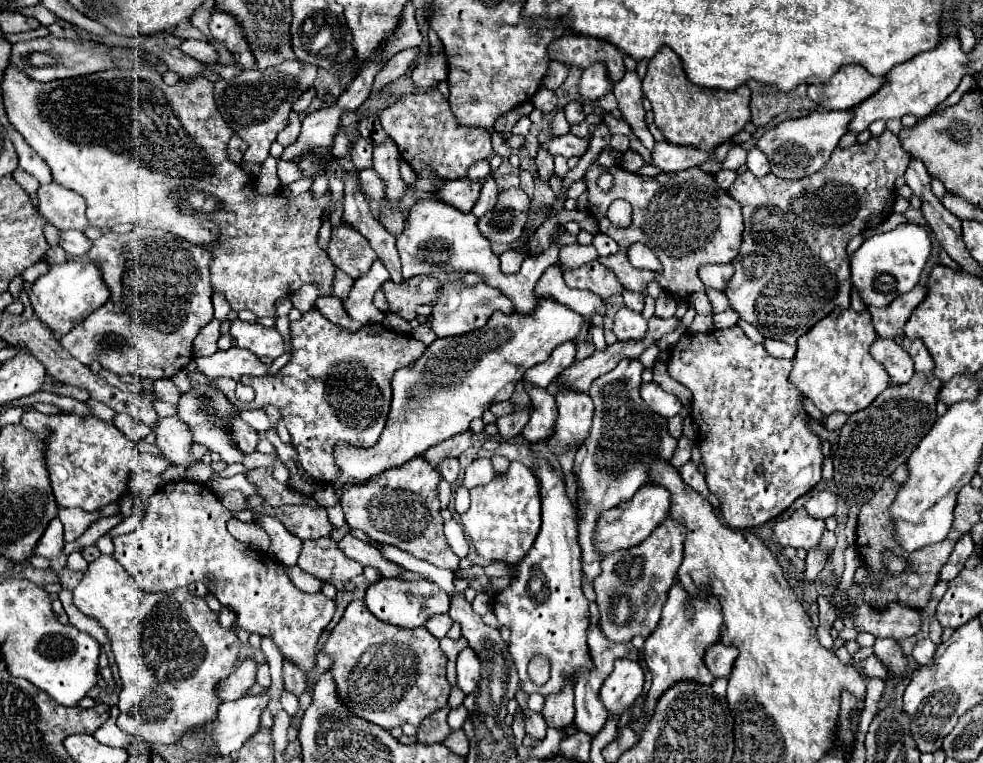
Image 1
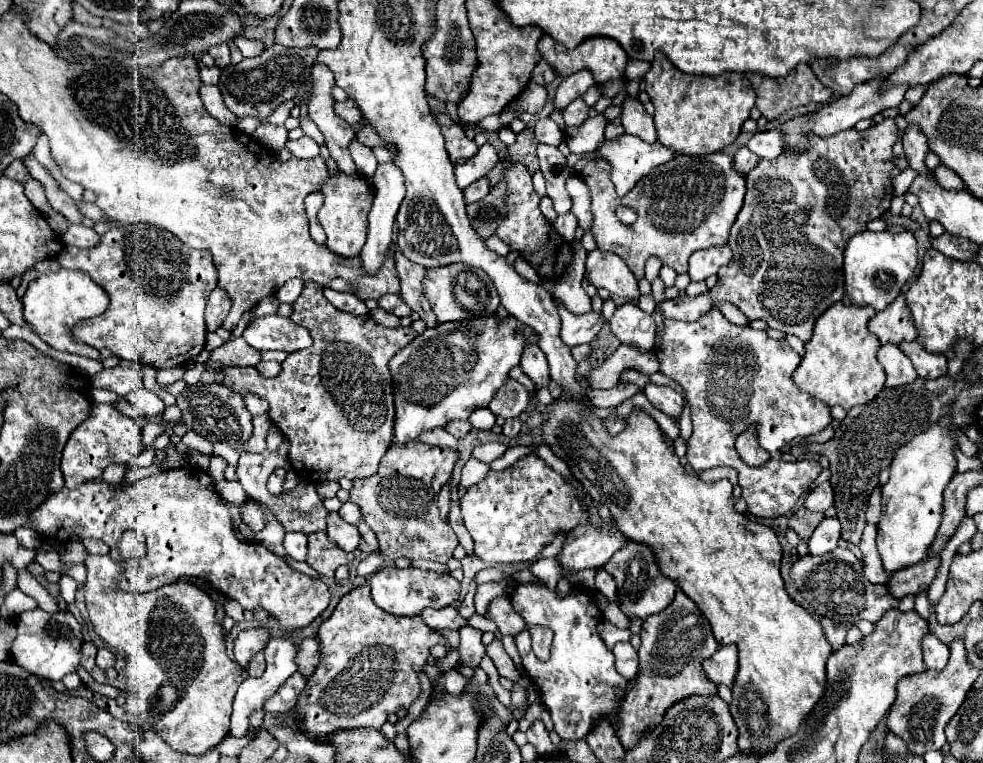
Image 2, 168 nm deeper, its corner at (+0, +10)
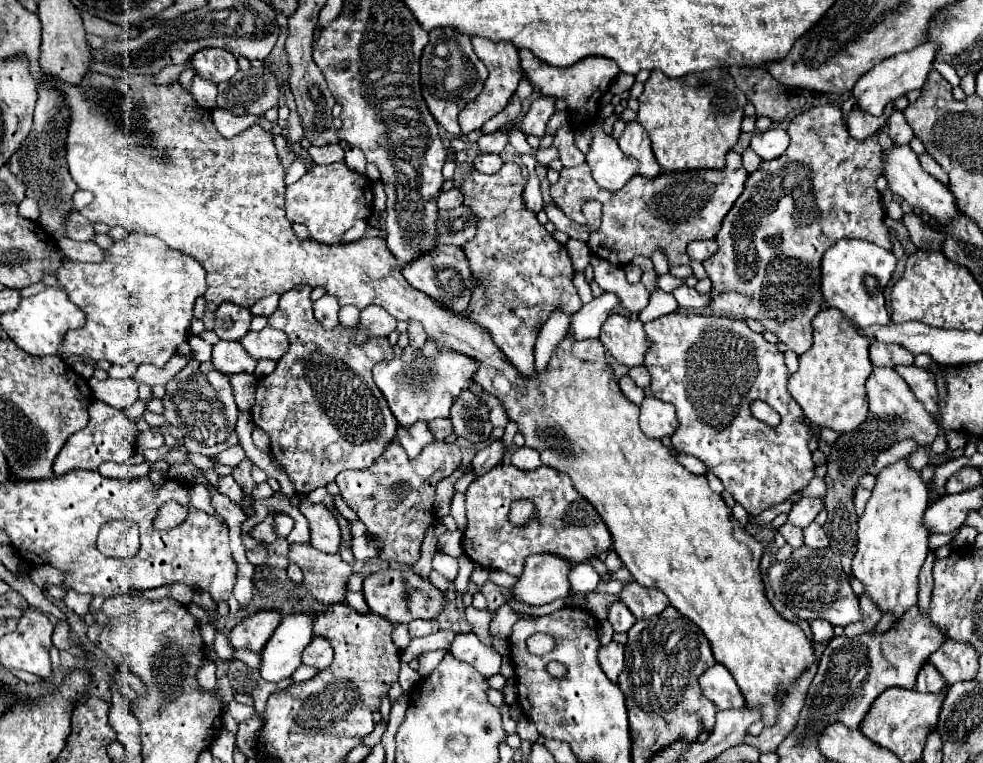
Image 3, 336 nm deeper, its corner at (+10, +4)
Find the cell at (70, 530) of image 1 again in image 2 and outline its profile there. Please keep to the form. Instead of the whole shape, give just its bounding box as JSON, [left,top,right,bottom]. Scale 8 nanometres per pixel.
[102,463,128,485]

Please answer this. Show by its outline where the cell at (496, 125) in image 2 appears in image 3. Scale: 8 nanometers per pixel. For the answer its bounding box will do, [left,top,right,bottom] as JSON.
[420,27,488,137]

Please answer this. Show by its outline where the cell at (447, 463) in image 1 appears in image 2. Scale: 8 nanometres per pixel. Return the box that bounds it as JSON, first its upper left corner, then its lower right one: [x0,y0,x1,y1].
[420,429,458,447]

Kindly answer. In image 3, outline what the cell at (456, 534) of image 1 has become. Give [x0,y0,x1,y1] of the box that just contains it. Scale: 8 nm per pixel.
[434,551,458,581]

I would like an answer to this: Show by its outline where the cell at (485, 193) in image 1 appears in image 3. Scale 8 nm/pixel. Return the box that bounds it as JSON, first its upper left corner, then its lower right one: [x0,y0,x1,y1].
[438,187,462,209]

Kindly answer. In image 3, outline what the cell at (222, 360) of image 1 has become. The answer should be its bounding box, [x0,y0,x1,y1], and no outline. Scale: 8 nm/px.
[212,341,256,373]

